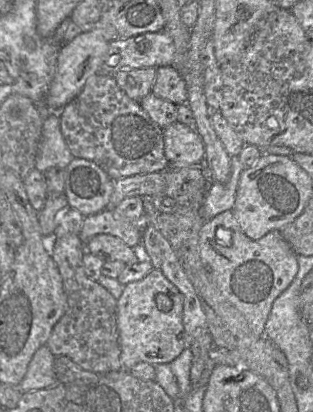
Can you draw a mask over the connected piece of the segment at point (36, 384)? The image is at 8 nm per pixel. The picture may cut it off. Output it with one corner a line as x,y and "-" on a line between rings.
46,345
41,346
28,364
26,374
17,386
23,393
46,389
58,380
54,371
55,356

